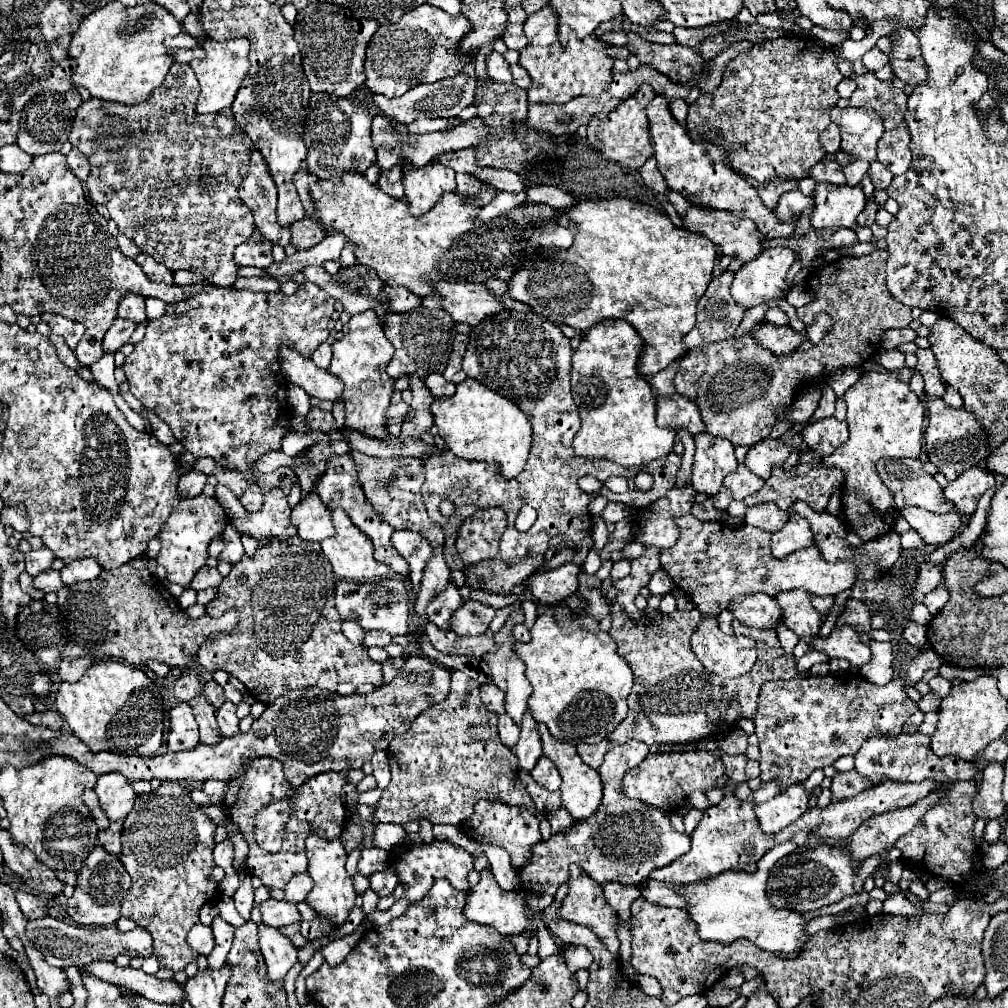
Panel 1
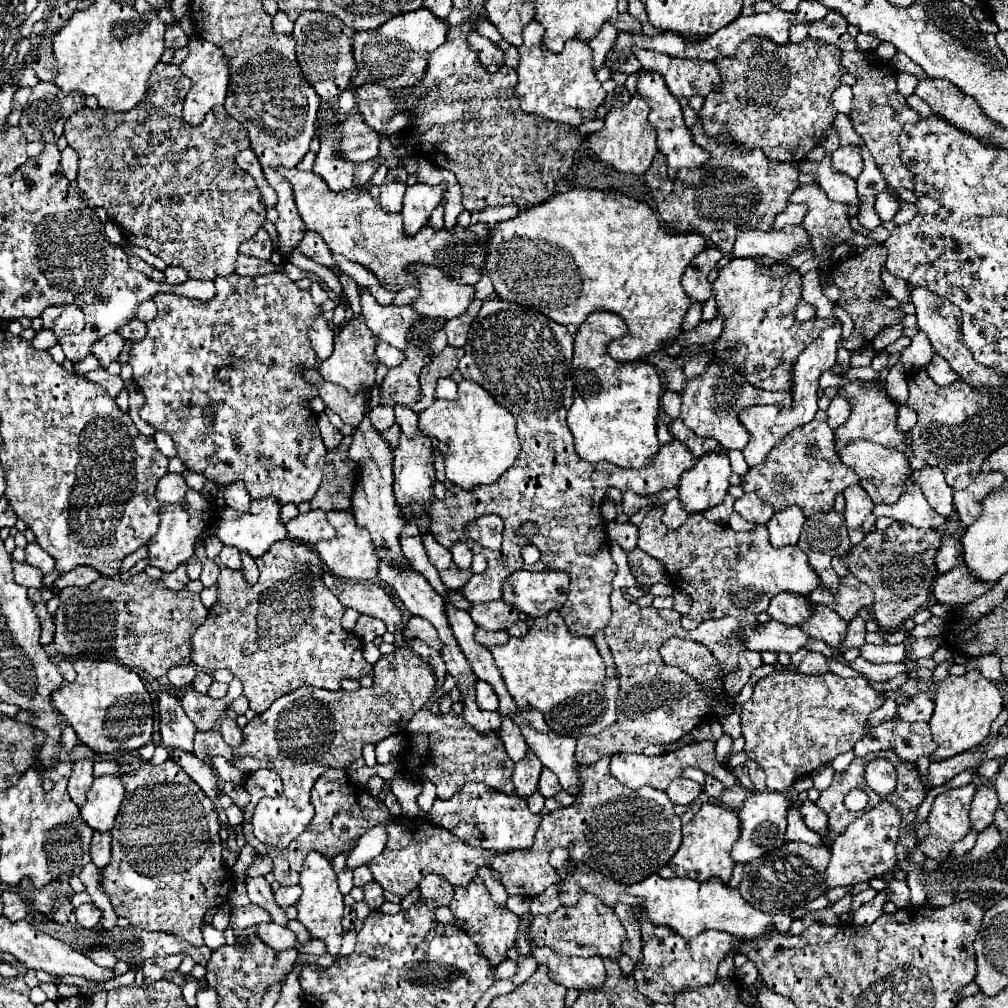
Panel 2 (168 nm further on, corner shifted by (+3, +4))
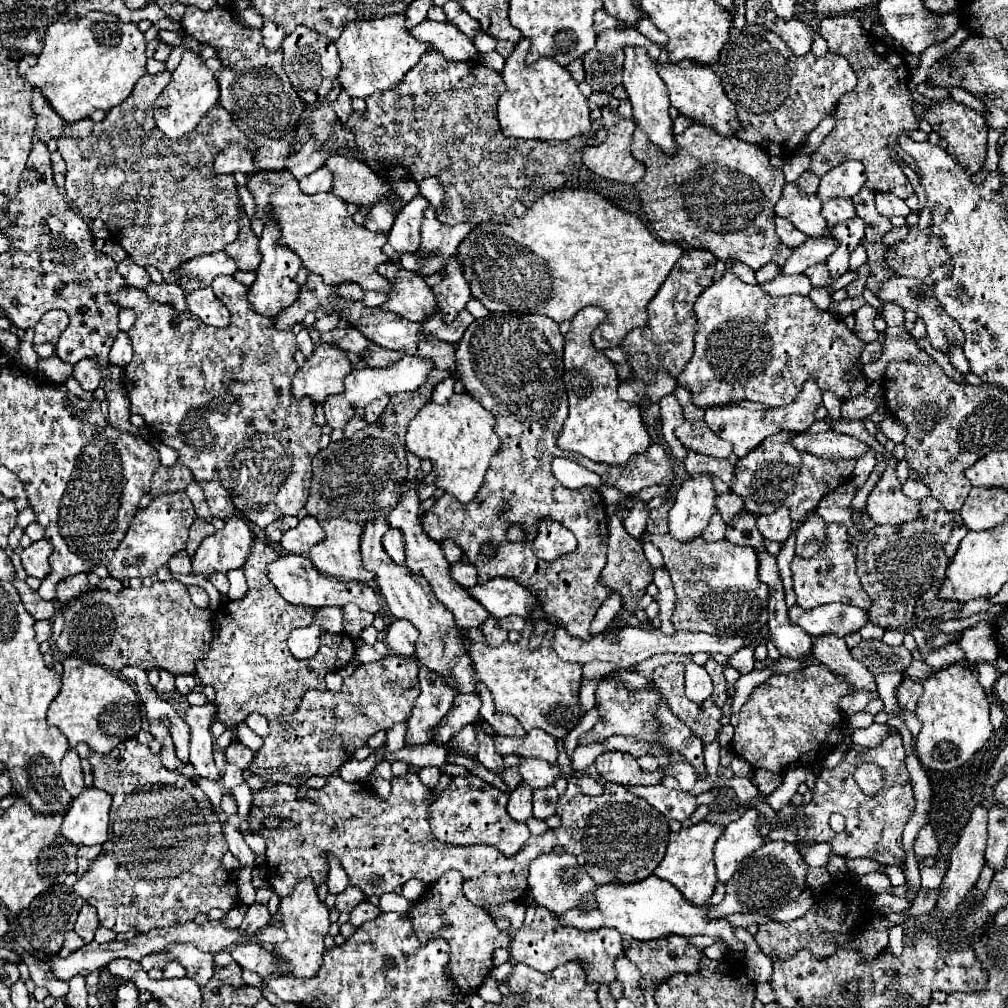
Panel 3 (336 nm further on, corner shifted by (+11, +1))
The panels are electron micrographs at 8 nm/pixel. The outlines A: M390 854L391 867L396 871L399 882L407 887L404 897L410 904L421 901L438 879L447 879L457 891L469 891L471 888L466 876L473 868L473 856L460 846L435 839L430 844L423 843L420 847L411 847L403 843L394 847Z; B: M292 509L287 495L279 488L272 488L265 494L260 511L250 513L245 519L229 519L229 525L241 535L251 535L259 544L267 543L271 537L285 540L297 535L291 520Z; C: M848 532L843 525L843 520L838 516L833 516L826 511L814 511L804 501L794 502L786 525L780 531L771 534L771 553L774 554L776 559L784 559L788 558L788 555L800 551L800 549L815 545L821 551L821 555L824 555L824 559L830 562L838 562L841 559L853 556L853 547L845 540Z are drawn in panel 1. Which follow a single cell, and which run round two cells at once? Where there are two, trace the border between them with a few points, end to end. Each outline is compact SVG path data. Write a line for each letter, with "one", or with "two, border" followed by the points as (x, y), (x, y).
A: one
B: one
C: two, border (790, 511), (799, 514), (808, 523), (812, 541), (815, 544)

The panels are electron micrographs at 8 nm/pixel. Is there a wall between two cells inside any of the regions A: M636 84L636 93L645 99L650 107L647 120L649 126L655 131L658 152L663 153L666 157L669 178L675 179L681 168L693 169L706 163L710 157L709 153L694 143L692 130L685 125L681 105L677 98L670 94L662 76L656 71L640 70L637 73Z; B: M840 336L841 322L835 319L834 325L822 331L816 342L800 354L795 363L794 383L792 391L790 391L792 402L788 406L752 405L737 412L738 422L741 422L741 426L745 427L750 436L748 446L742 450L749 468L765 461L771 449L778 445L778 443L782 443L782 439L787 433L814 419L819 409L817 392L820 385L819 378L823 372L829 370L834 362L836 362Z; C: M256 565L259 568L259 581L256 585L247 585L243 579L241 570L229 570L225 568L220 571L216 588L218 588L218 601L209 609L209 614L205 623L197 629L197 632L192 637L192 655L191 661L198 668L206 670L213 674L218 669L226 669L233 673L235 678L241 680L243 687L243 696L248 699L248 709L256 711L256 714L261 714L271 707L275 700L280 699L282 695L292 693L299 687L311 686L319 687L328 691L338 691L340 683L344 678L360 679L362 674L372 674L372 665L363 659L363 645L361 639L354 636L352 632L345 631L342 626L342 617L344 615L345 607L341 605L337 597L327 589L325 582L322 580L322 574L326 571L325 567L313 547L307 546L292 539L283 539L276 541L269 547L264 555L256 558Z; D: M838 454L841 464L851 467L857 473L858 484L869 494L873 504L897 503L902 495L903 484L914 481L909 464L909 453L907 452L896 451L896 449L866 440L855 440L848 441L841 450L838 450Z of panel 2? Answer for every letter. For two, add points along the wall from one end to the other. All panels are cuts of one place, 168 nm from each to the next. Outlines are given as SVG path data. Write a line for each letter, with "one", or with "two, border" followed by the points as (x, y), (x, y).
A: one
B: one
C: one
D: one

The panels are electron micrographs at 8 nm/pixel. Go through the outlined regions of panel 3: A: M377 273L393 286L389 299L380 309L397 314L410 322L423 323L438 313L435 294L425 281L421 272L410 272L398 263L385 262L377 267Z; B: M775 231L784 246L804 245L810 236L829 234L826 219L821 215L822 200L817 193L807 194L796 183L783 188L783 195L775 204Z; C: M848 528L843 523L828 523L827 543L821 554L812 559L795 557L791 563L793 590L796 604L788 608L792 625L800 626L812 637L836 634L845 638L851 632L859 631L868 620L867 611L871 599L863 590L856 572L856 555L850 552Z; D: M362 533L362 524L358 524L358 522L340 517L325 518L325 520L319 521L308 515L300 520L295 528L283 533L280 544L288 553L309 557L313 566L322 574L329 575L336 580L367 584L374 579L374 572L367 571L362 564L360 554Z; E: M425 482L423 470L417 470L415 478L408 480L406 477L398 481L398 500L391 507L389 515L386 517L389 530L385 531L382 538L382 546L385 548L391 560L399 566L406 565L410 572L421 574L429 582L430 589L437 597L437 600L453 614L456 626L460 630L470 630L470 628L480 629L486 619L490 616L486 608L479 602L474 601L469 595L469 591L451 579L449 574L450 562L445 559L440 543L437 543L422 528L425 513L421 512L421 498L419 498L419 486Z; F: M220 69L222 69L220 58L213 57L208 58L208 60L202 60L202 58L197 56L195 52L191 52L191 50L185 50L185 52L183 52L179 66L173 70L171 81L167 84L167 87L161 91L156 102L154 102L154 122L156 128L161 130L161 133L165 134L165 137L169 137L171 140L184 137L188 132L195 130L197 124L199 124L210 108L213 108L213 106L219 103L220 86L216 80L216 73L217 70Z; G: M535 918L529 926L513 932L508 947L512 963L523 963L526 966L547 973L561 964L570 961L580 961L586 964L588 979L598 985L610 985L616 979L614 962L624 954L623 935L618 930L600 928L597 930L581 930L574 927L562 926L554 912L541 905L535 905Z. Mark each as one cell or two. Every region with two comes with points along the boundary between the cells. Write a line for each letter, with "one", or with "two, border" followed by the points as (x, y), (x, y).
A: one
B: two, border (776, 216), (781, 215), (785, 217), (807, 237)
C: two, border (796, 604), (803, 608), (812, 608), (824, 603), (840, 602), (852, 604), (865, 610)
D: two, border (320, 521), (319, 525), (324, 532), (324, 538), (313, 545), (306, 554)
E: two, border (390, 527), (396, 527), (404, 537), (406, 564)
F: one
G: one

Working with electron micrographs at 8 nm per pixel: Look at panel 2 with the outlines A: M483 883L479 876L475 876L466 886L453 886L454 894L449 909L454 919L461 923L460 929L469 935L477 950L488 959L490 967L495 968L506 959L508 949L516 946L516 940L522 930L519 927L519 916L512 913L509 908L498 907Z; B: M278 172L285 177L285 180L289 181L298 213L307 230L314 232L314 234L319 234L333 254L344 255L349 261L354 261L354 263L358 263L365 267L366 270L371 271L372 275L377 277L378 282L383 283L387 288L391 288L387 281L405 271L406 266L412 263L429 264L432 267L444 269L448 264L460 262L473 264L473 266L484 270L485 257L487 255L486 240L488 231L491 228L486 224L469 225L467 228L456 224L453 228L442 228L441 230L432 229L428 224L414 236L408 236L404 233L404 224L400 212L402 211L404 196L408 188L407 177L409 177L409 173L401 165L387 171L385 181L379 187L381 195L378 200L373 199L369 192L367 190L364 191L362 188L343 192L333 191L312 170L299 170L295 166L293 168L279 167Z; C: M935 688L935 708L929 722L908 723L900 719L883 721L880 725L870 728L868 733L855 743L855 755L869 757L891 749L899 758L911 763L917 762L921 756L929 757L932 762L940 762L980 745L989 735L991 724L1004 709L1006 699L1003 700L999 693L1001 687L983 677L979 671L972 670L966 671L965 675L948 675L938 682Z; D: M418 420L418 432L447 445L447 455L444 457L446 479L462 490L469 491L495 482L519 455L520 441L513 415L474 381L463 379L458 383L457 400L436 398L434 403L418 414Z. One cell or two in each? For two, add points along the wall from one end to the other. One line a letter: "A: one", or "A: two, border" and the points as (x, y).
A: one
B: two, border (378, 200), (378, 205), (386, 213), (399, 213)
C: two, border (928, 722), (930, 735), (935, 744), (930, 756)
D: one

